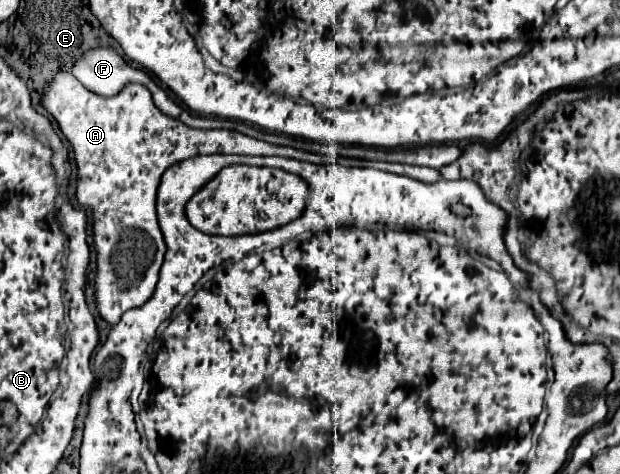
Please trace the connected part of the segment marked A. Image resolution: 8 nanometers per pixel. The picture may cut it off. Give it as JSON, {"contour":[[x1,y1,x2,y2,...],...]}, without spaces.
{"contour":[[58,72,46,82,40,104,54,116,74,150,78,166,76,200,80,206,92,210,92,240,96,250,94,300,100,318,112,326,126,310,146,304,154,294,158,272,166,254,162,230,156,220,156,188,166,168,176,162,202,154,286,156,314,164,342,162,347,167,370,166,390,170,394,174,406,174,408,178,426,184,440,180,440,172,426,166,326,156,268,144,232,130,190,128,184,122,162,114,154,106,152,94,142,84,128,84,122,92,118,92,118,96,104,98,86,90,72,72]]}

